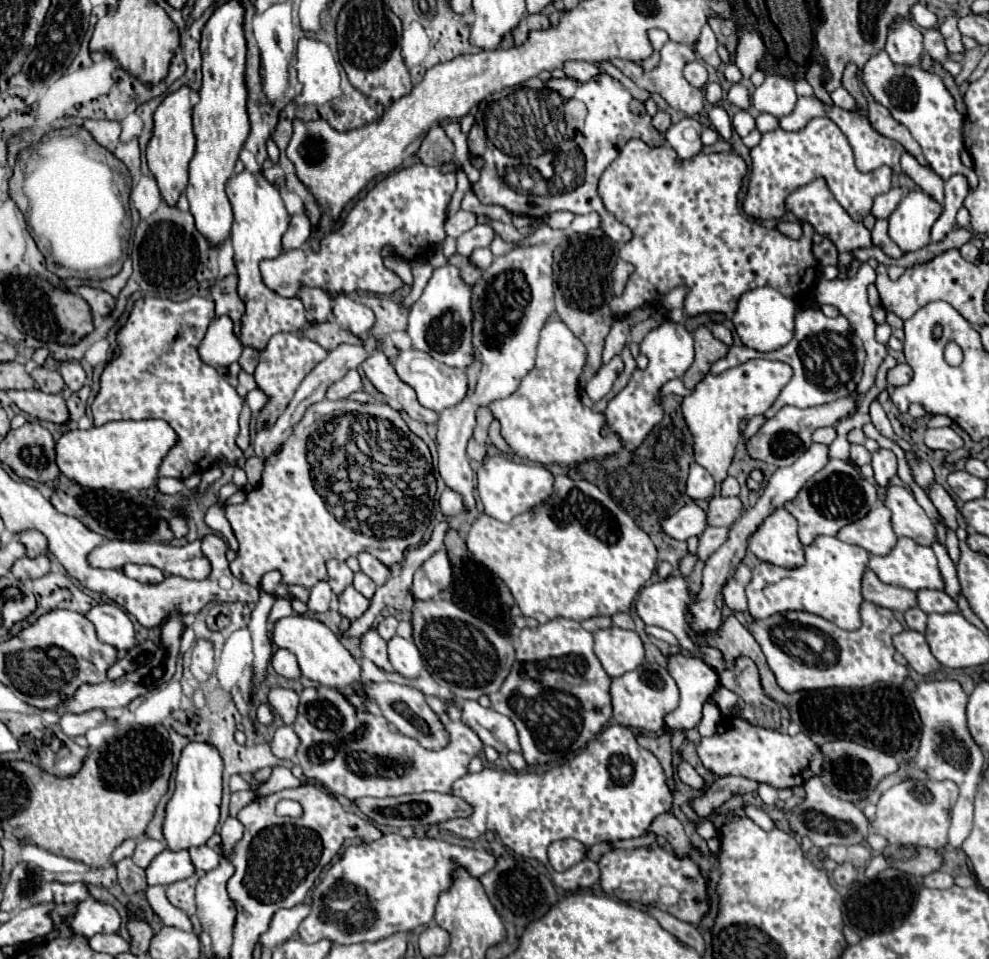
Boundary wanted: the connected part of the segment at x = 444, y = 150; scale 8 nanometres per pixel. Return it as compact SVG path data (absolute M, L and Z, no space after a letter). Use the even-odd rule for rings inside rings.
M435 125L429 135L425 137L421 149L417 151L417 157L425 165L443 165L443 163L453 163L455 161L455 145L447 137L441 125Z

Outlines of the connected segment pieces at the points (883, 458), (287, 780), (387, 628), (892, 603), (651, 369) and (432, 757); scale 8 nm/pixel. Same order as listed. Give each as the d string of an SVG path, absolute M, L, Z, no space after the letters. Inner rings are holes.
M879 449L877 453L873 453L871 465L875 471L875 483L885 489L897 473L897 457L889 449Z
M273 767L273 775L257 789L257 795L265 797L271 793L277 793L281 789L289 789L289 787L299 787L301 781L297 777L293 777L293 773L287 767Z
M385 617L379 625L377 625L377 633L389 641L391 637L395 637L395 631L397 631L397 619L395 617Z
M871 569L865 571L865 577L863 577L863 599L865 601L879 605L879 607L887 607L891 611L905 613L907 609L917 607L915 597L917 597L915 591L887 585L887 583L879 581Z
M665 321L663 325L653 329L643 339L641 353L647 355L647 359L649 359L647 369L633 371L627 387L623 391L619 391L607 403L607 407L603 411L603 415L605 415L605 427L601 429L603 437L617 435L619 441L623 443L623 447L629 451L635 451L645 441L645 437L651 433L651 429L663 419L665 411L663 411L661 399L659 399L659 391L667 381L671 381L675 377L683 377L683 373L693 363L693 335L683 325Z
M329 687L303 689L299 697L299 715L293 729L301 739L297 759L303 775L321 781L335 795L351 801L355 797L391 797L423 791L451 793L451 785L467 773L469 761L483 751L481 739L461 721L459 703L441 715L451 743L441 751L427 751L415 739L389 731L381 715L357 711L341 693Z

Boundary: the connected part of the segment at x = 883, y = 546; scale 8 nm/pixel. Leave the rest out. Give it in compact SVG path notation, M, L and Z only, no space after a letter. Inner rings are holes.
M877 505L863 519L849 523L837 535L841 541L859 545L871 555L887 555L895 547L897 535L891 525L891 511L885 505Z

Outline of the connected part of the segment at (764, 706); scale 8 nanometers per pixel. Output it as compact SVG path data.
M737 657L735 665L719 675L719 683L723 683L723 687L731 689L743 699L743 717L751 725L759 725L765 729L781 727L779 707L763 693L757 667L749 657Z

